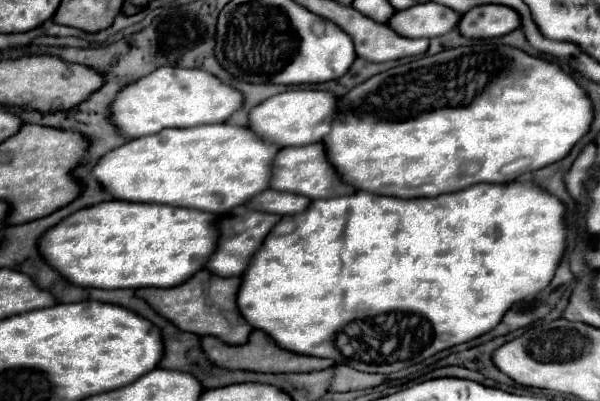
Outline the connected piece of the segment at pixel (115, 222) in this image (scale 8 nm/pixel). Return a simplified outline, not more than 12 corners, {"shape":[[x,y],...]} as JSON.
{"shape":[[109,200],[39,238],[83,288],[171,288],[215,214]]}

